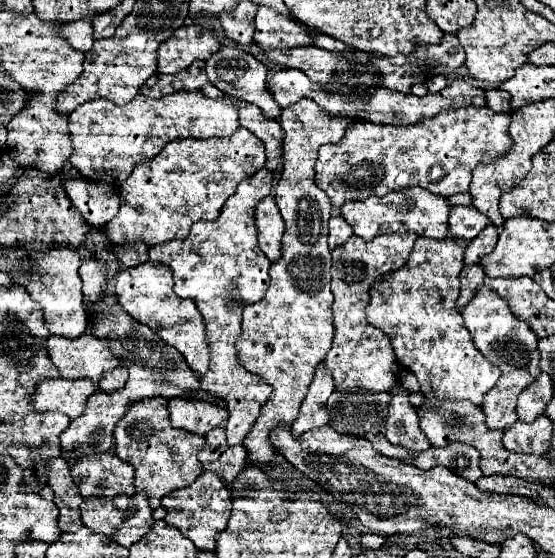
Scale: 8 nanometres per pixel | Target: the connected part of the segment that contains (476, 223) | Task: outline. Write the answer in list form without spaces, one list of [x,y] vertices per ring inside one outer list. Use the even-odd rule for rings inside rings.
[[[453,206],[449,214],[449,232],[455,240],[471,240],[487,226],[487,218],[475,210],[475,206]]]

